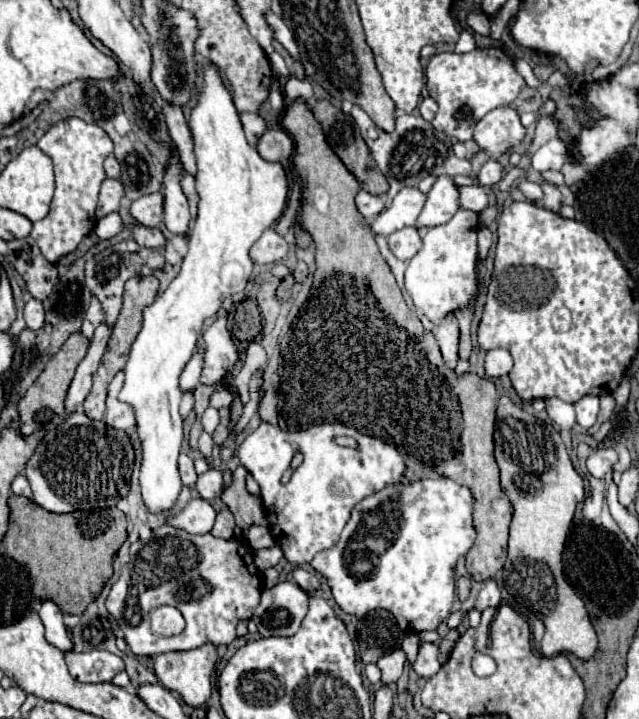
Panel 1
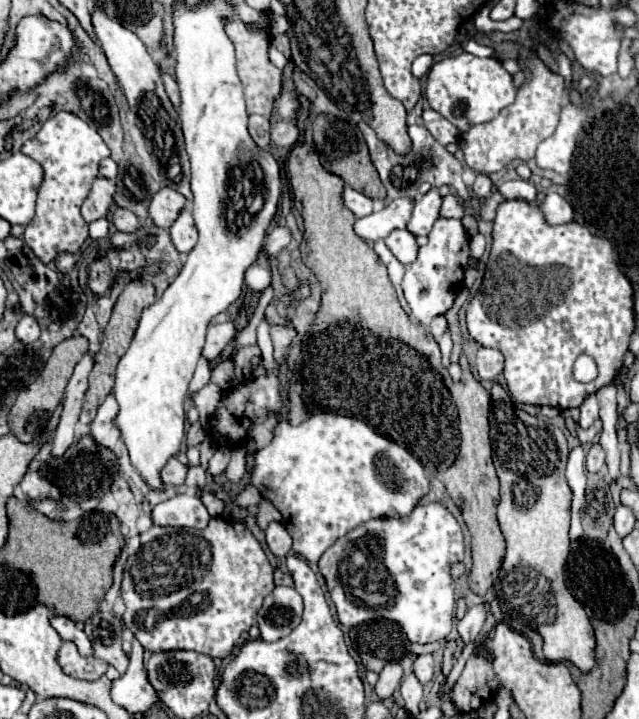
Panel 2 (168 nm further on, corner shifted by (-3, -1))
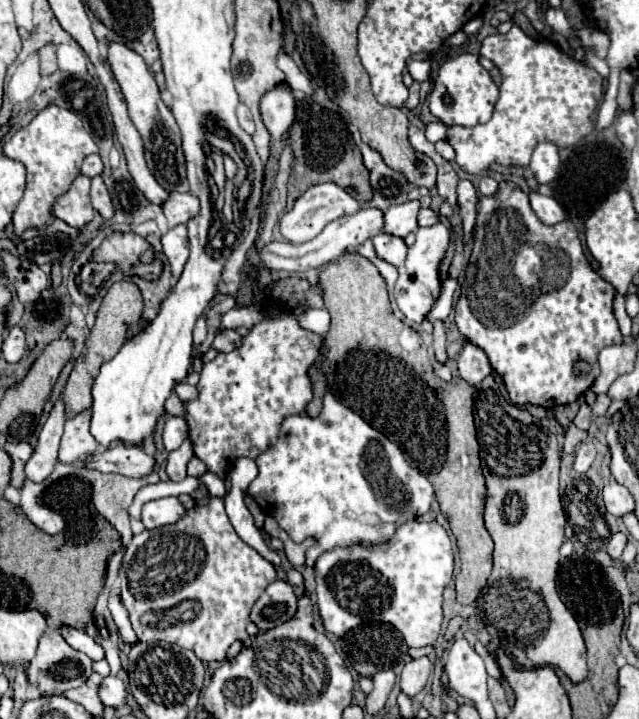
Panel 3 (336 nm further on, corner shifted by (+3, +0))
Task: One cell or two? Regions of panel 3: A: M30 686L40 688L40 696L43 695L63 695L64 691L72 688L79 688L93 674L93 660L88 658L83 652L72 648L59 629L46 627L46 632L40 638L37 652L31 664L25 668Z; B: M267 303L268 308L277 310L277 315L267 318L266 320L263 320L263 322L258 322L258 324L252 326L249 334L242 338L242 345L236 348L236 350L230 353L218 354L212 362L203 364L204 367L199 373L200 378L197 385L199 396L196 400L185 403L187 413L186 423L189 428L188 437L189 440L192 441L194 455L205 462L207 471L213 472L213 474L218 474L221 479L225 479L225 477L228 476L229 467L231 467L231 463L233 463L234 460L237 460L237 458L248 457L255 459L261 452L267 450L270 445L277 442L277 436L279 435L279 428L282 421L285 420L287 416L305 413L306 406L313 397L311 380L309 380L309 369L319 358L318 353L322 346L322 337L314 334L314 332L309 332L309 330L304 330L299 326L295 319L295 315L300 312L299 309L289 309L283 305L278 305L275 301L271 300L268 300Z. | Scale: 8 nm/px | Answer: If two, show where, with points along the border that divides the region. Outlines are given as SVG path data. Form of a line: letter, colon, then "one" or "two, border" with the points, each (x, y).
A: one
B: one

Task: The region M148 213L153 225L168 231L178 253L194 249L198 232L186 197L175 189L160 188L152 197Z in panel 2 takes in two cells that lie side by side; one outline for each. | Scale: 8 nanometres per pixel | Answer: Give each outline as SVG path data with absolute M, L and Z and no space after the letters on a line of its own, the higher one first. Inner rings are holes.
M160 188L158 193L154 194L149 205L148 220L153 222L153 225L168 231L169 227L174 224L179 213L184 208L189 207L186 197L182 196L175 189Z
M190 207L184 208L179 213L174 224L169 227L168 233L172 245L176 247L178 253L190 253L190 250L194 249L198 239L198 232Z

